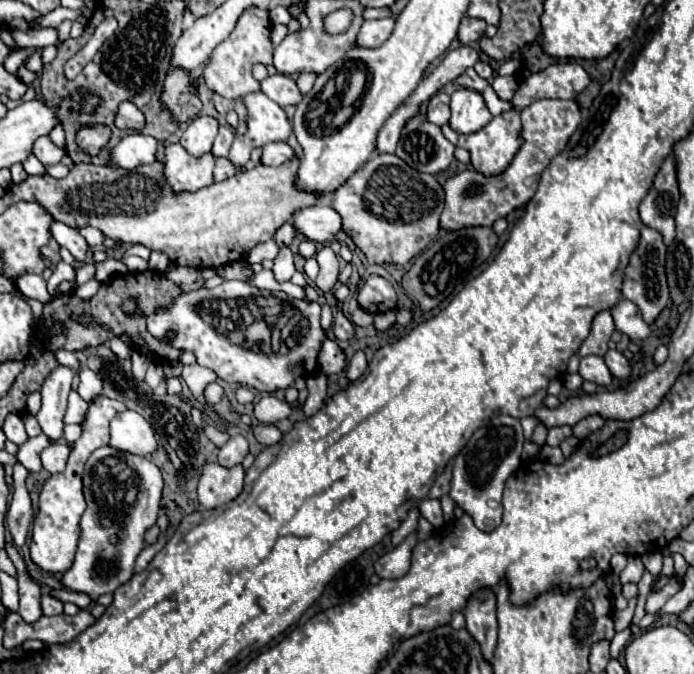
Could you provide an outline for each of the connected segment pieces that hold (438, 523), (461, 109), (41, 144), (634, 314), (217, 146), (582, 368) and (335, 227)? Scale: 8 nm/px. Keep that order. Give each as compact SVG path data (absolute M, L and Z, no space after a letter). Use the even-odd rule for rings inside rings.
M426 499L418 504L420 514L427 519L435 529L441 529L446 525L439 500Z
M457 89L451 95L451 119L449 125L457 133L475 133L485 127L493 115L489 113L483 97L473 89Z
M39 137L35 143L33 143L33 155L43 163L43 165L55 165L61 161L61 157L65 155L63 149L55 147L49 137Z
M623 299L619 301L613 309L611 309L611 315L615 319L615 325L621 333L629 335L631 341L641 341L641 339L647 339L651 335L651 329L649 325L643 321L637 305L633 305L631 301Z
M225 125L225 127L219 127L219 135L215 137L215 143L213 143L213 155L215 157L227 157L227 153L229 153L229 147L231 147L231 143L233 143L233 127L229 127L229 125Z
M589 355L589 357L581 357L581 365L579 365L579 375L585 381L593 381L601 387L609 387L613 383L613 375L609 373L609 367L605 365L603 357L597 355Z
M327 203L299 209L291 217L293 227L299 235L315 243L329 243L341 229L341 217Z

